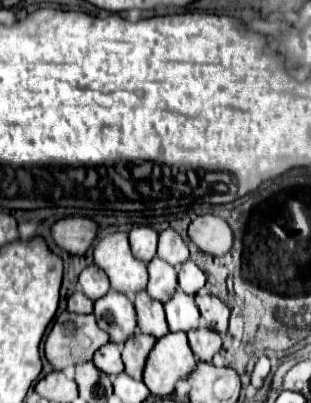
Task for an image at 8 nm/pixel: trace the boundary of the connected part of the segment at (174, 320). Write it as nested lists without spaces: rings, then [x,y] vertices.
[[[177,290],[163,306],[171,332],[179,332],[179,330],[187,332],[201,326],[201,314],[193,296],[187,296],[181,290]]]

